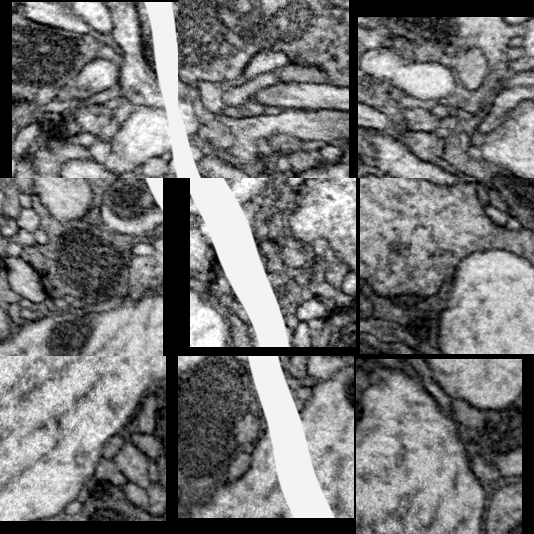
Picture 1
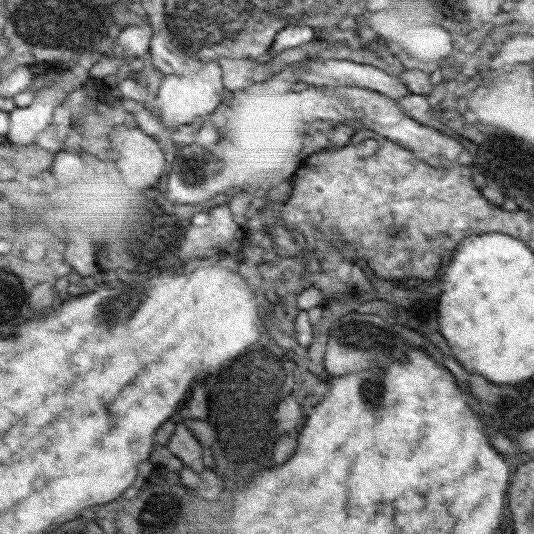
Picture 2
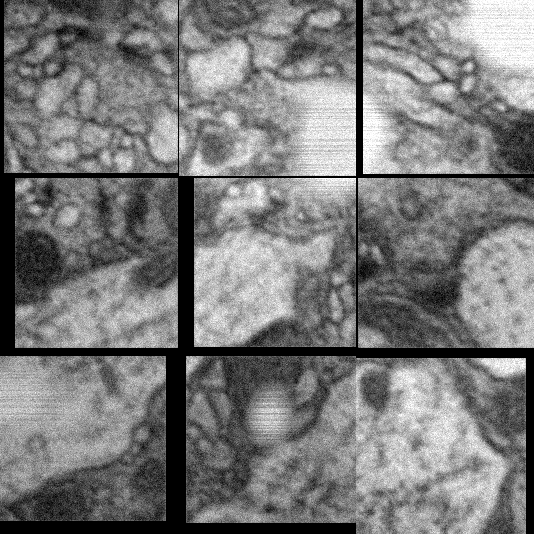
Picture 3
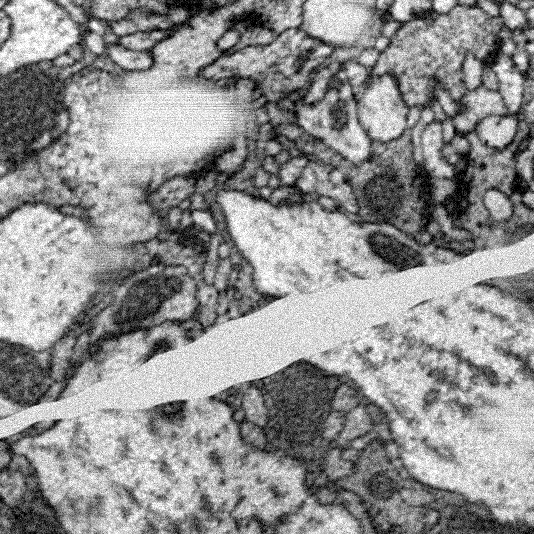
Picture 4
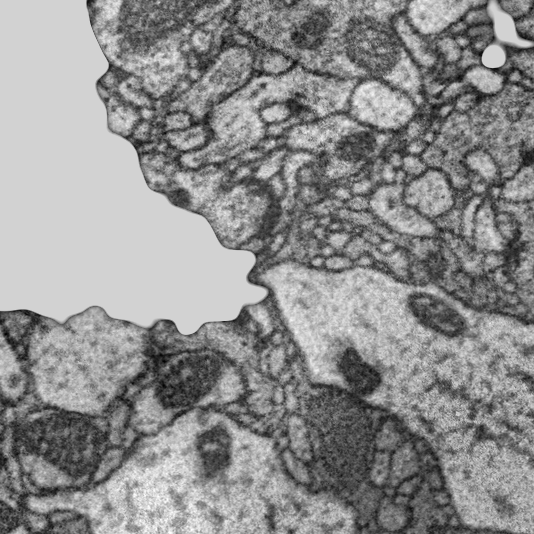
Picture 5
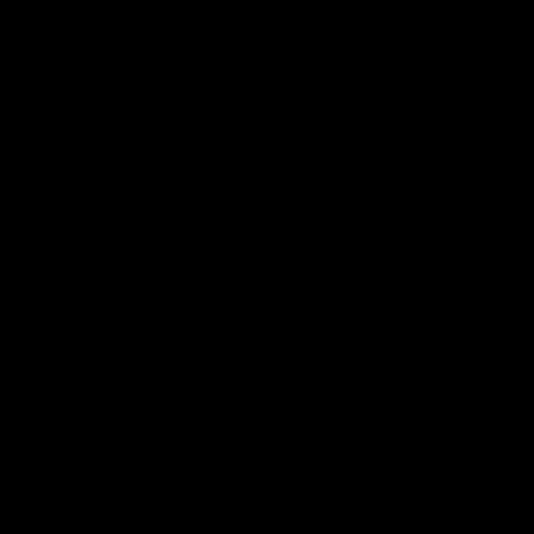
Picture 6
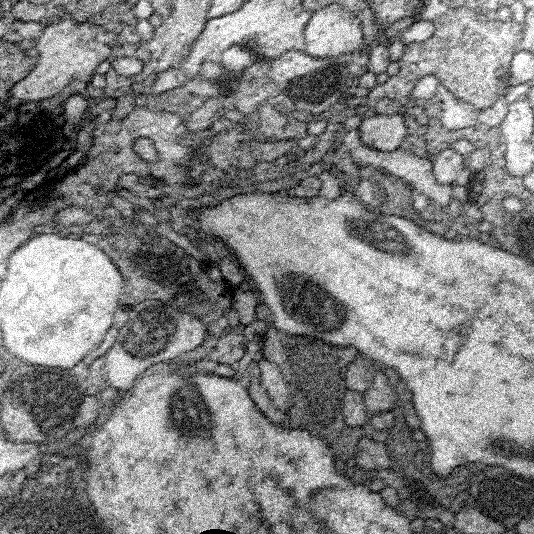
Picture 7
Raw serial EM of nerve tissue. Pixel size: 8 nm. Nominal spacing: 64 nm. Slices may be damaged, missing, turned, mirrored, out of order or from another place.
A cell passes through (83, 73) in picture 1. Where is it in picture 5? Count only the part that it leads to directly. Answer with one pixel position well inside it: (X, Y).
(419, 52)

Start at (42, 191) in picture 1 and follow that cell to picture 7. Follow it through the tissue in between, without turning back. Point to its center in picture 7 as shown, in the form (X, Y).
(385, 133)

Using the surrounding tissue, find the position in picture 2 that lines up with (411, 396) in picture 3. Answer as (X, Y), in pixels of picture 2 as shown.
(408, 403)

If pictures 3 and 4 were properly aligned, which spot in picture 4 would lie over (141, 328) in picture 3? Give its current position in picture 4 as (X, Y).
(427, 346)

